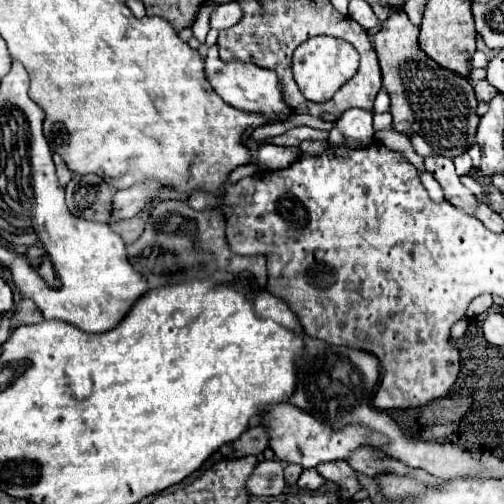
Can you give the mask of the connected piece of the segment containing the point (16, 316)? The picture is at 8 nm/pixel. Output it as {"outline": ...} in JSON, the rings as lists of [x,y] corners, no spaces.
{"outline":[[[19,301],[17,309],[11,315],[9,333],[13,333],[19,325],[33,325],[33,323],[41,323],[41,321],[43,321],[43,315],[41,315],[41,311],[37,311],[37,307],[33,307],[33,303]]]}

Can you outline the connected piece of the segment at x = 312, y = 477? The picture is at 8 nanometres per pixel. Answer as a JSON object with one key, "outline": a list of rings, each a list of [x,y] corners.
{"outline":[[[303,469],[303,473],[301,473],[301,477],[299,477],[299,481],[297,481],[297,485],[301,487],[301,489],[319,489],[321,485],[325,483],[325,479],[315,471],[315,469]]]}

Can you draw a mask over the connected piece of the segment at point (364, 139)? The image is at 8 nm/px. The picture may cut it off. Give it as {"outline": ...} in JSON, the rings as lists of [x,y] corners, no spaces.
{"outline":[[[349,109],[331,129],[329,143],[339,147],[367,147],[373,143],[373,111]]]}

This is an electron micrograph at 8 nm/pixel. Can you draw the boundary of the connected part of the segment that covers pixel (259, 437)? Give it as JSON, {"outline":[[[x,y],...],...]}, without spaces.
{"outline":[[[255,425],[249,431],[245,431],[235,443],[235,453],[237,457],[245,457],[245,455],[259,455],[269,447],[269,433],[263,425]]]}

